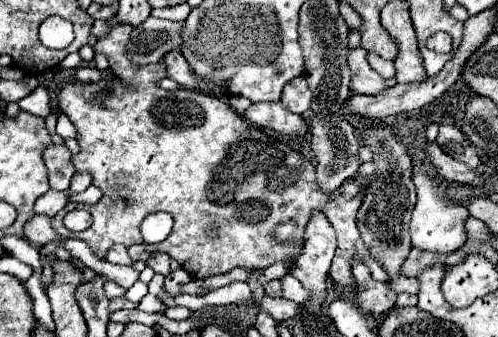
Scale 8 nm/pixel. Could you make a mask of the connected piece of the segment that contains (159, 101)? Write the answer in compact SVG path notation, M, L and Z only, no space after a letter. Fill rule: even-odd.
M114 23L112 33L106 39L96 41L94 51L104 53L110 61L112 75L104 81L98 83L64 83L64 87L58 91L58 109L64 113L76 127L78 135L76 141L80 145L80 151L72 155L72 165L76 173L90 173L92 175L92 185L102 189L102 199L94 205L84 205L84 203L72 203L66 205L54 219L52 227L56 227L58 235L62 237L76 237L88 243L88 247L98 255L104 257L106 251L114 243L122 243L126 247L134 243L144 243L140 237L140 223L144 221L146 215L156 213L156 211L168 211L174 217L174 227L172 233L156 245L148 245L150 251L164 251L172 259L176 259L190 275L192 279L204 279L212 275L222 275L232 271L234 267L246 267L246 269L260 269L260 267L270 267L274 263L290 259L292 263L298 261L302 253L302 243L304 243L304 229L308 219L312 217L314 211L322 211L326 219L330 221L338 239L338 247L332 267L328 277L342 285L342 287L354 287L356 281L350 271L350 259L362 257L364 263L372 269L376 281L388 281L388 273L382 269L382 265L370 255L368 247L360 239L360 233L356 229L354 217L360 207L360 195L366 191L370 177L358 177L358 183L362 191L348 199L342 193L336 191L336 195L326 195L318 181L316 181L316 169L310 159L306 159L302 153L294 151L286 143L278 141L272 135L266 135L258 127L250 127L244 117L240 117L226 101L212 97L208 93L198 93L198 91L164 91L156 85L166 77L166 67L164 61L156 64L149 64L143 67L134 65L132 61L126 59L126 41L130 37L132 27L124 23ZM72 209L86 209L94 223L82 233L72 233L62 225L62 219L68 211ZM294 219L298 223L296 231L296 245L294 239L290 243L284 243L284 247L274 247L272 241L272 231L280 221ZM210 225L220 227L220 237L206 235Z

